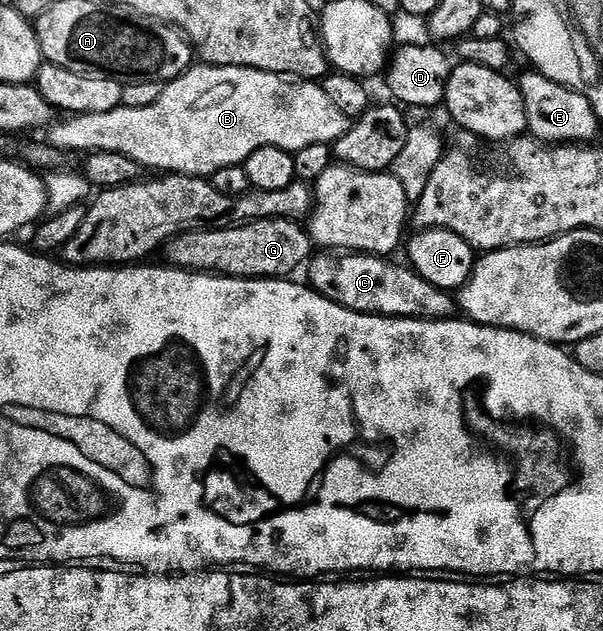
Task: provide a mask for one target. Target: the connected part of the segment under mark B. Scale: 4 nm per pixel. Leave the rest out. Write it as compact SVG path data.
M203 64L193 65L185 74L180 75L173 82L167 83L161 89L158 100L152 106L147 106L146 108L130 108L121 104L117 110L111 110L110 112L89 114L85 118L68 116L63 120L65 122L57 121L47 131L47 134L49 134L46 134L47 141L55 146L57 150L71 152L71 150L84 149L84 152L94 150L118 152L122 156L130 156L130 160L134 160L142 168L148 169L149 166L152 172L171 172L174 174L191 174L193 176L211 176L214 172L218 172L218 168L241 165L254 152L258 152L258 148L273 146L274 148L297 152L310 148L311 145L329 145L336 142L338 136L345 134L350 125L350 120L346 116L342 116L342 112L338 112L338 108L334 108L333 102L327 98L323 85L317 84L315 81L285 80L281 75L262 72L261 70L252 70L249 66L205 66Z

